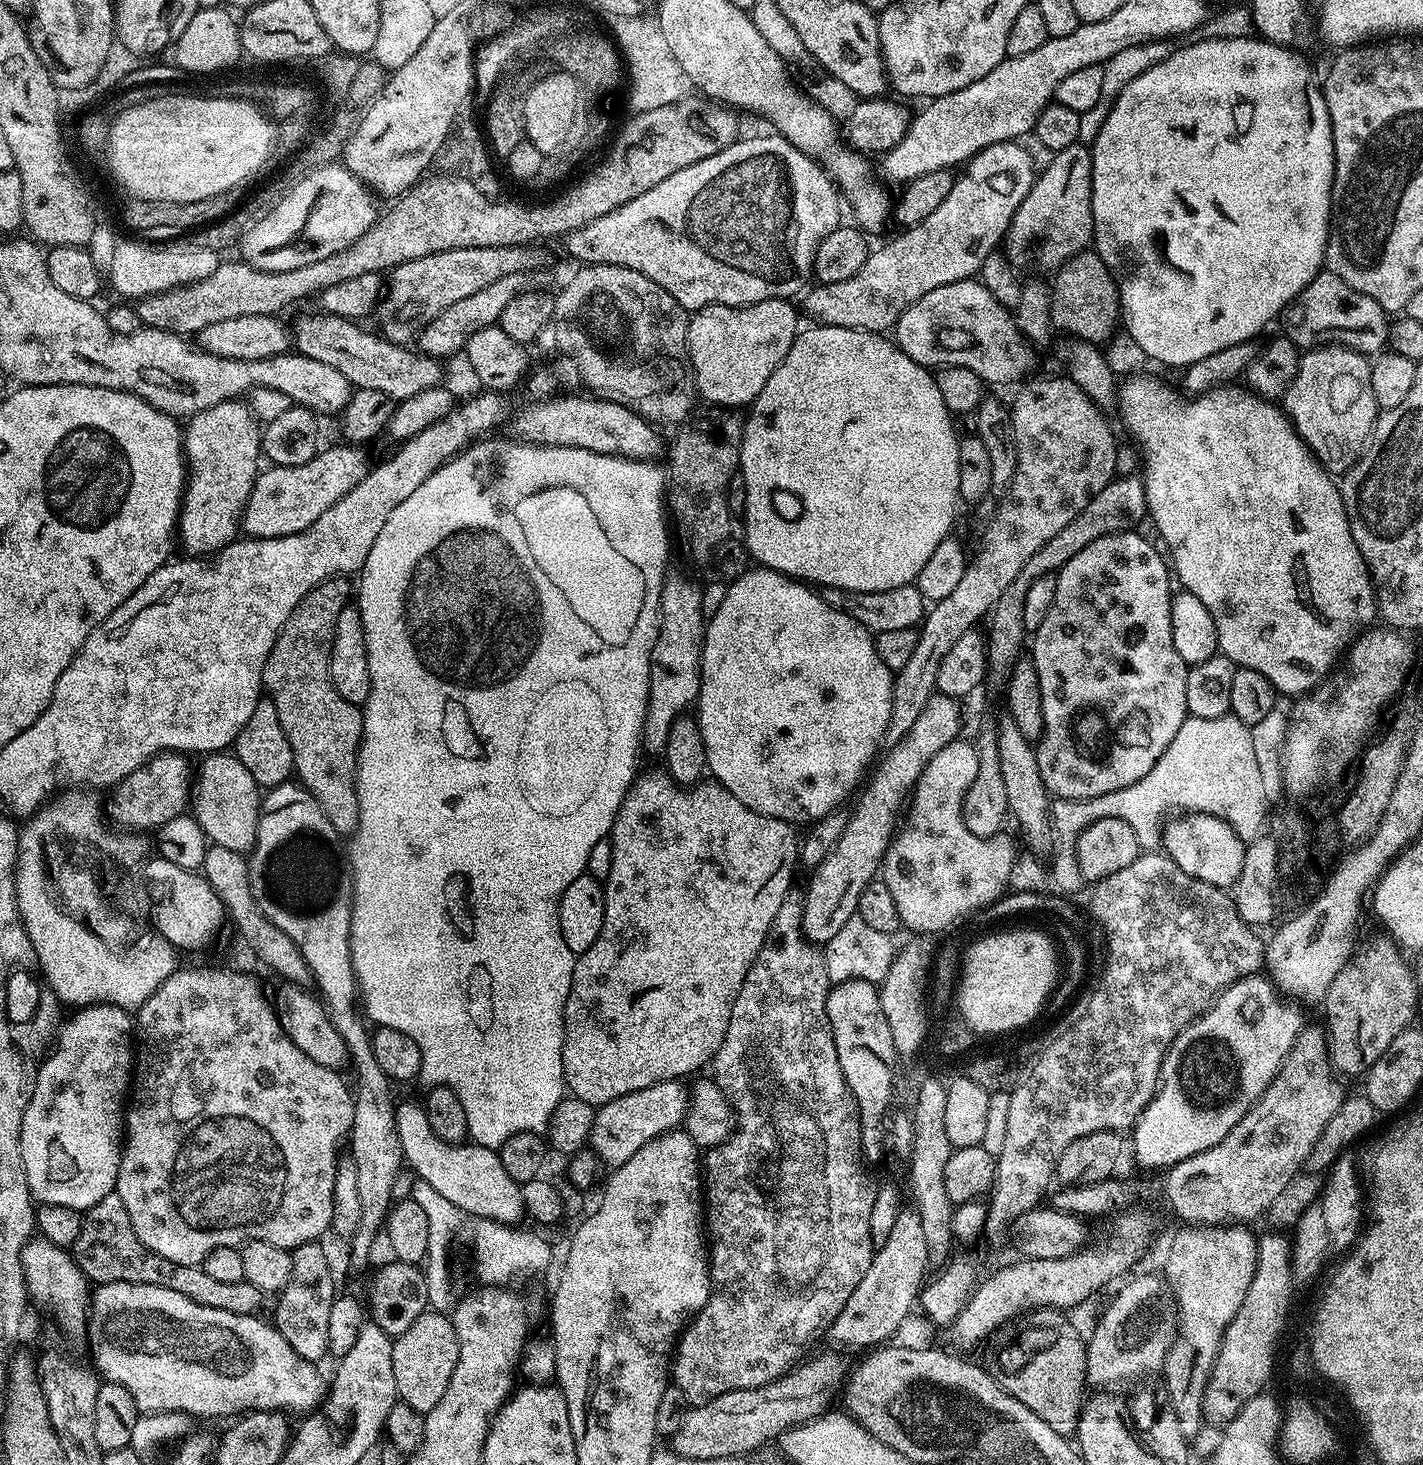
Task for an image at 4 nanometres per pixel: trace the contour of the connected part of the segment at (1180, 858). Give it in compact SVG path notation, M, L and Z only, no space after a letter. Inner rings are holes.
M1193 813L1181 815L1179 818L1181 820L1174 823L1171 821L1162 834L1163 851L1174 863L1182 866L1182 870L1186 870L1186 874L1190 874L1202 882L1210 882L1216 888L1231 889L1242 870L1242 858L1244 857L1244 849L1246 847L1245 841L1241 840L1240 835L1220 816Z

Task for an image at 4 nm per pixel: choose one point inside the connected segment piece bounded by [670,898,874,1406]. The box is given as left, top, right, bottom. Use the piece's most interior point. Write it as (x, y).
(788, 1221)

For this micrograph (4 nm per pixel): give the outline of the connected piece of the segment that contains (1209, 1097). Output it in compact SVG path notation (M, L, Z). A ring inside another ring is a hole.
M1253 974L1251 976L1243 976L1238 982L1234 982L1229 988L1225 988L1199 1016L1195 1016L1193 1020L1182 1029L1181 1032L1168 1044L1168 1049L1164 1051L1164 1057L1160 1063L1160 1080L1156 1086L1156 1093L1152 1095L1152 1100L1147 1106L1140 1111L1140 1116L1136 1123L1133 1124L1131 1134L1132 1144L1130 1140L1130 1150L1132 1148L1137 1162L1144 1168L1161 1168L1167 1170L1175 1166L1178 1162L1182 1162L1186 1158L1190 1158L1194 1154L1202 1154L1210 1146L1218 1146L1218 1142L1222 1142L1222 1138L1226 1138L1226 1134L1230 1134L1230 1130L1234 1130L1234 1126L1238 1126L1238 1122L1242 1122L1242 1118L1249 1112L1257 1102L1262 1098L1262 1094L1270 1086L1270 1082L1274 1082L1274 1078L1278 1074L1280 1067L1284 1065L1284 1060L1290 1054L1290 1050L1294 1046L1294 1042L1300 1036L1300 1029L1305 1027L1306 1020L1300 1017L1300 1012L1292 1004L1287 1004L1278 995L1278 989L1271 979L1264 974Z

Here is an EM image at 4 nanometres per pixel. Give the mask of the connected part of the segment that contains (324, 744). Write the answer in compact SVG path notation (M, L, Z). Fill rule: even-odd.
M334 576L331 580L323 580L318 586L314 586L314 590L307 592L298 602L298 606L294 606L294 610L290 614L290 618L286 618L286 622L280 627L278 638L274 642L274 646L270 650L270 654L266 658L266 666L260 675L263 691L266 693L267 699L274 702L274 706L278 710L278 722L282 722L282 730L286 734L286 738L290 742L290 750L294 754L294 776L299 783L303 784L311 796L316 799L318 806L322 806L322 810L331 815L332 825L336 827L336 831L341 834L352 834L359 829L360 826L360 799L356 793L356 776L357 765L360 758L360 744L364 740L364 713L359 707L350 702L346 702L346 698L342 698L342 694L338 694L338 690L334 690L334 682L330 678L330 658L332 657L332 643L334 642L334 626L338 626L338 618L342 614L344 608L349 607L351 598L354 596L354 584L351 579L344 576Z

